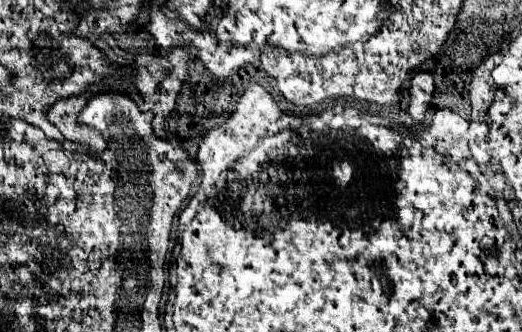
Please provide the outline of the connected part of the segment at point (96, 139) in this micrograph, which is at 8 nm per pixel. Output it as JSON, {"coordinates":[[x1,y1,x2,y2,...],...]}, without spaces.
{"coordinates":[[78,97,60,99,58,103,54,103,54,107,50,107,48,119,62,131,62,135,66,135,66,139,76,143,86,143,94,151,106,151,108,141,104,141,102,133,96,127,78,123,78,113,82,109,84,101,78,101]]}

